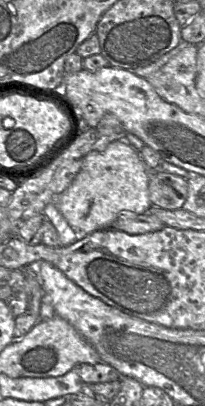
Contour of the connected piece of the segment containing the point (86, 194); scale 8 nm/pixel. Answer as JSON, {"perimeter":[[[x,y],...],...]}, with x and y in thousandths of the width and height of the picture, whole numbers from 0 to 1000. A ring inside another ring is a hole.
{"perimeter":[[[580,342],[512,369],[444,374],[400,389],[400,409],[341,458],[249,500],[395,579],[532,564],[595,525],[702,527],[741,507],[727,485],[727,419],[678,372]]]}

